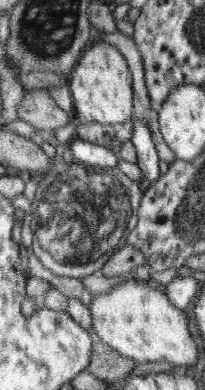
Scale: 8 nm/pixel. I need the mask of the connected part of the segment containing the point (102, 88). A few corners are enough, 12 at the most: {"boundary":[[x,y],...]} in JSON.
{"boundary":[[96,40],[66,78],[83,123],[133,117],[126,58]]}

